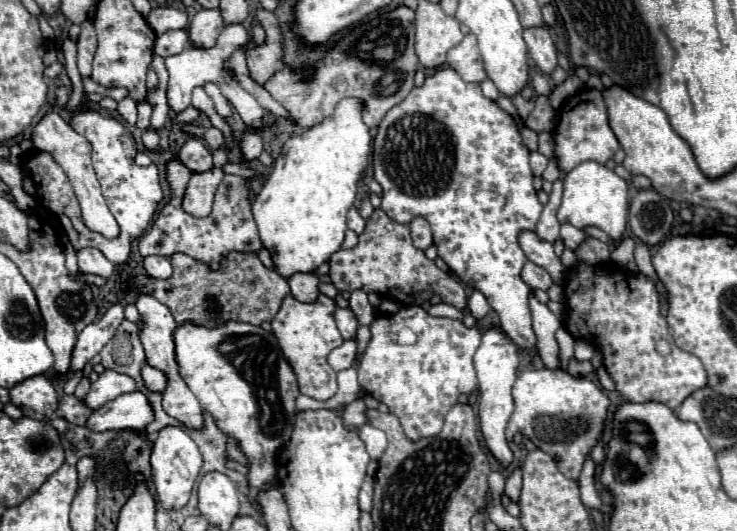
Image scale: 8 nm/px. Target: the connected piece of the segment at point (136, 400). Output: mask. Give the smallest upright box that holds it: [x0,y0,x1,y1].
[86,392,154,432]

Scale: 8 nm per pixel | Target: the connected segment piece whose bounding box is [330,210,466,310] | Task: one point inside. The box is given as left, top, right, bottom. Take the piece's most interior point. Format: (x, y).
(385, 261)

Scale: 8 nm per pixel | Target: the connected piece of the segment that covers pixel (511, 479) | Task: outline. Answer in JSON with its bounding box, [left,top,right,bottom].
[506,470,522,502]

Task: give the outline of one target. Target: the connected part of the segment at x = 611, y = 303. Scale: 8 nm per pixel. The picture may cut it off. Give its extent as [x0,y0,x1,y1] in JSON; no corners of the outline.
[564,264,708,410]

